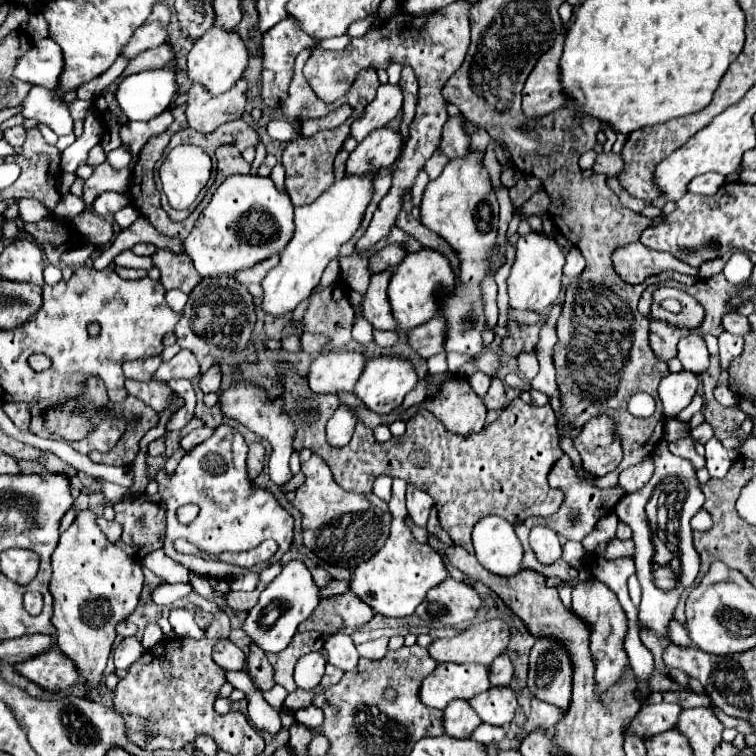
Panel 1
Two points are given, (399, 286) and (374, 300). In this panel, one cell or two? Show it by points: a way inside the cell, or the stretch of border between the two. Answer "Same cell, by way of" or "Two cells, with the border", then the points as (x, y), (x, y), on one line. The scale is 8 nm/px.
Two cells, with the border (392, 271), (386, 295), (388, 297), (389, 309), (392, 311), (393, 319), (397, 322), (397, 327)

